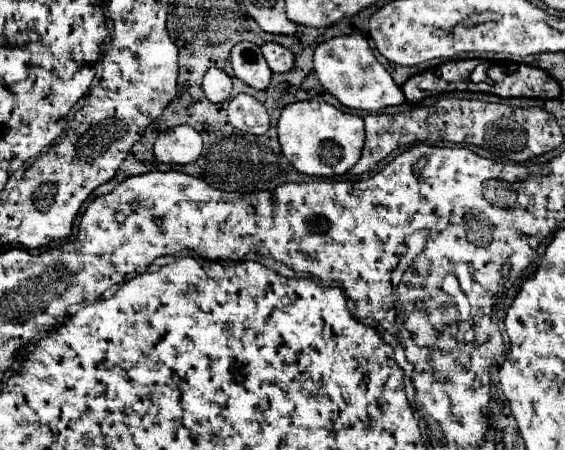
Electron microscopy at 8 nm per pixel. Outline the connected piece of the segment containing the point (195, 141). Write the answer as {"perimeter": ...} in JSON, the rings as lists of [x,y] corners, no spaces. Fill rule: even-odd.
{"perimeter":[[[188,125],[172,127],[158,135],[154,143],[154,155],[160,163],[188,165],[198,159],[202,151],[202,137]]]}

